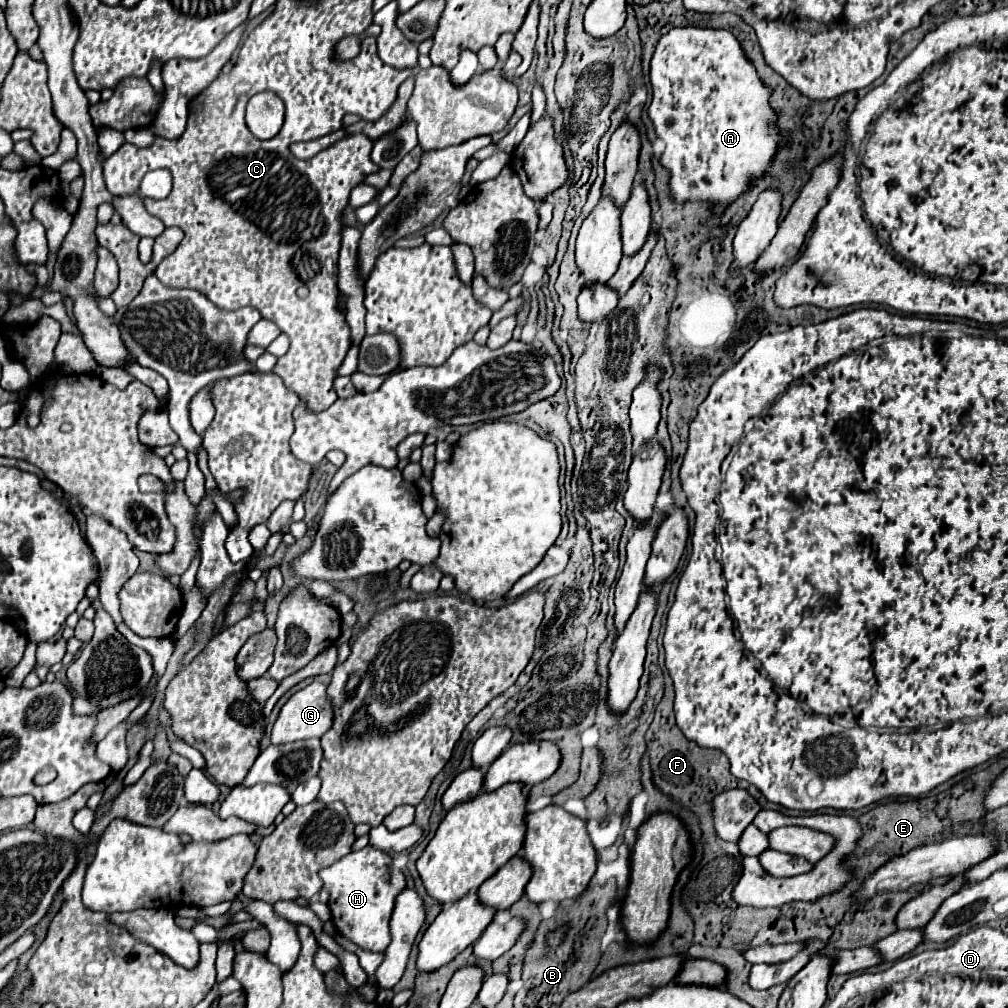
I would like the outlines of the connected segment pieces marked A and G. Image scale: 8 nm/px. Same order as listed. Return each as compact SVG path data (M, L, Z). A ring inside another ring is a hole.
M694 26L672 28L660 38L650 62L650 82L654 100L648 114L658 138L666 142L662 166L670 170L670 196L676 202L708 200L722 210L724 202L732 202L744 192L748 180L764 174L778 148L780 136L774 126L776 114L768 104L772 90L760 82L756 68L744 56L740 42L730 30Z
M312 682L292 694L272 728L272 744L320 738L332 726L332 702L322 682Z

